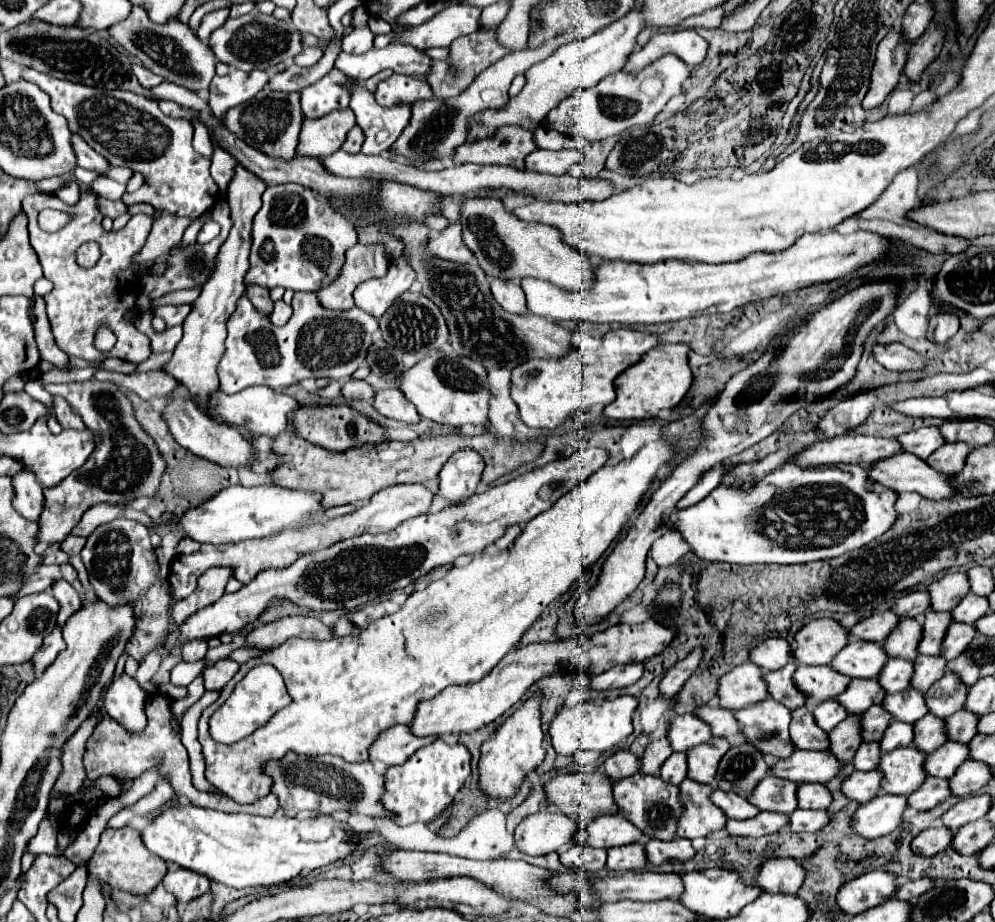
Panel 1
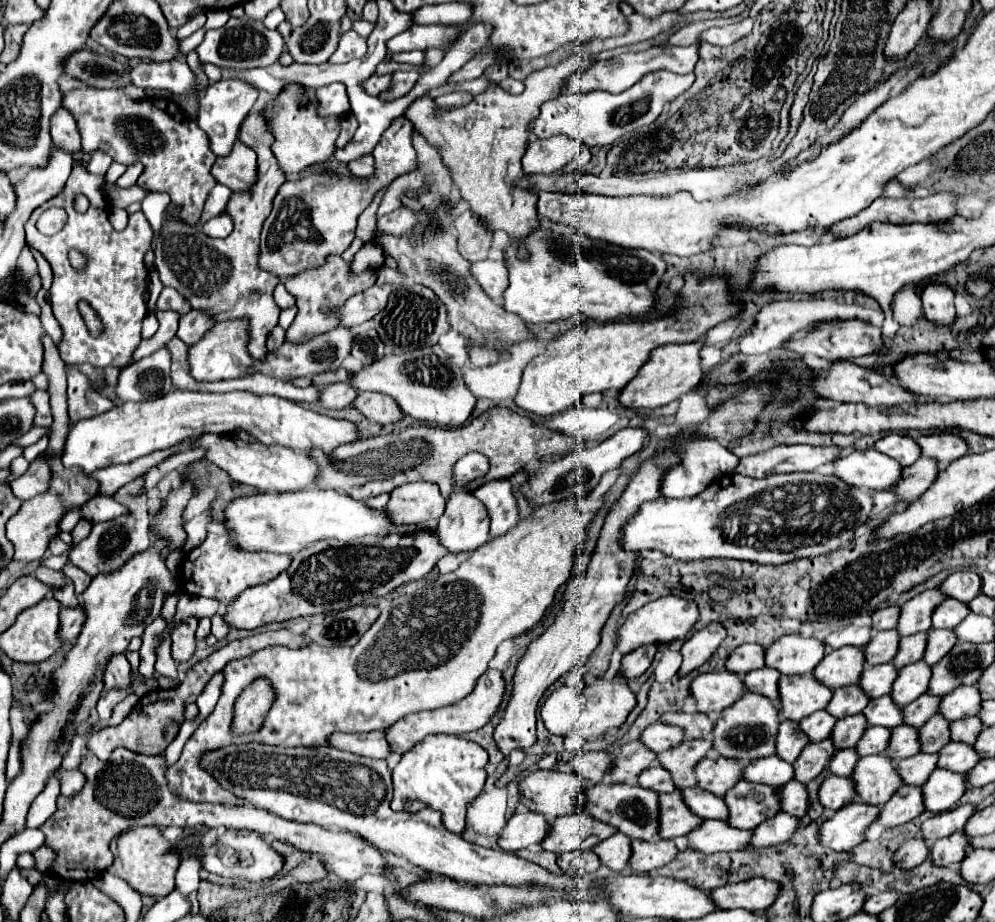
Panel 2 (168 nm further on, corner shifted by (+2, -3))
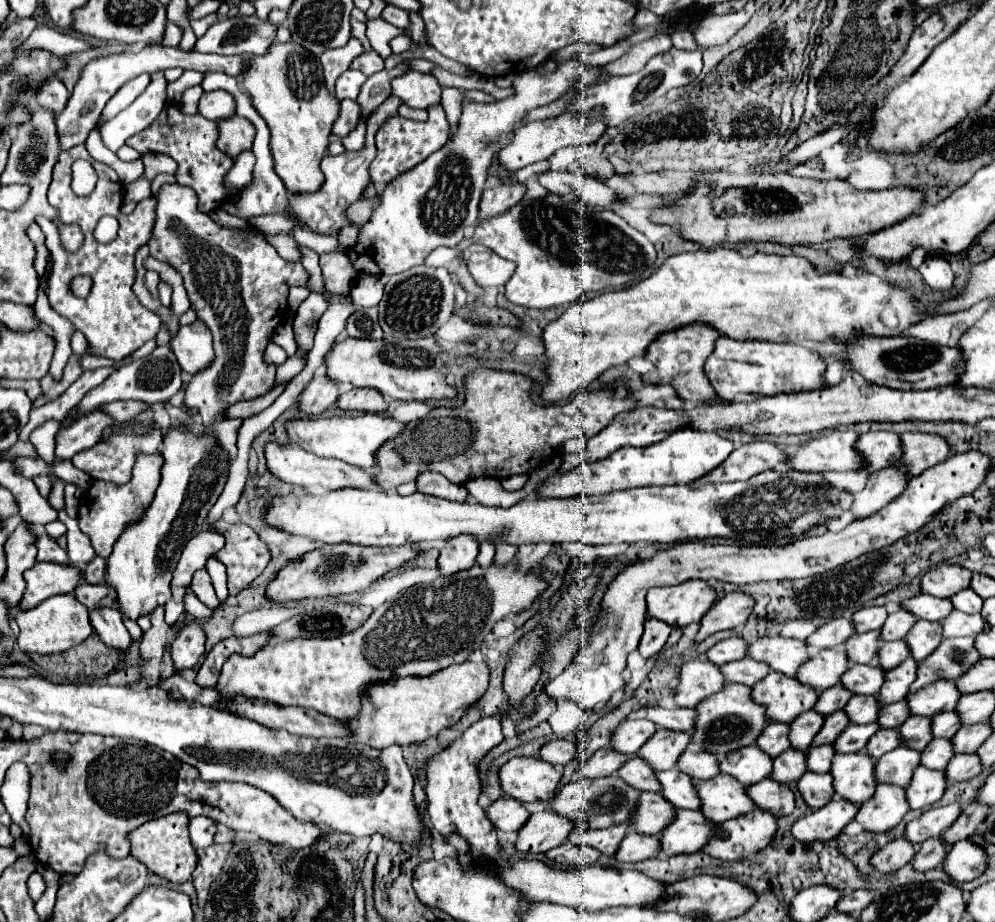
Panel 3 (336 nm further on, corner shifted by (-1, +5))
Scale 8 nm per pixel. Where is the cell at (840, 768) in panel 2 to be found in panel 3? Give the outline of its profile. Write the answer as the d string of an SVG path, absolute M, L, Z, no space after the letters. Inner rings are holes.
M825 744L825 746L817 746L817 748L809 748L807 752L807 770L811 772L829 772L833 756L837 754L837 750L833 748L833 744Z

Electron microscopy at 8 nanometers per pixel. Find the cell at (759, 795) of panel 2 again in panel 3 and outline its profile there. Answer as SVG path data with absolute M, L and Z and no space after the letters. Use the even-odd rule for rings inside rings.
M719 774L705 782L695 780L695 788L703 802L701 812L715 824L723 824L733 816L743 816L745 812L753 812L757 808L753 800L745 796L747 786L737 784L737 780L725 774Z

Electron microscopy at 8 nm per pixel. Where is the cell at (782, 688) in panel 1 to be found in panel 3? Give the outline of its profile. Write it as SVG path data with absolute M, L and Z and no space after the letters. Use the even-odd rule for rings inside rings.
M743 658L743 660L723 664L721 672L727 682L739 682L739 684L753 686L753 684L757 684L757 680L763 680L767 676L769 666L765 666L753 658Z

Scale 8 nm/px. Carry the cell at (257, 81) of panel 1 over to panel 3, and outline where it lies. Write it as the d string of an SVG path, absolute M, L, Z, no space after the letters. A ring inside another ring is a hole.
M213 90L213 92L205 92L199 100L199 114L205 116L207 120L213 122L221 122L227 120L229 116L235 116L235 100L233 96L229 96L229 92L225 90Z

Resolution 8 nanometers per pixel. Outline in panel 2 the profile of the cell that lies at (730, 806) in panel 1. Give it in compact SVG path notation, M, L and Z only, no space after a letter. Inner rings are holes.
M694 786L694 788L684 788L682 792L682 800L684 804L700 818L718 818L718 820L726 820L726 804L722 798Z

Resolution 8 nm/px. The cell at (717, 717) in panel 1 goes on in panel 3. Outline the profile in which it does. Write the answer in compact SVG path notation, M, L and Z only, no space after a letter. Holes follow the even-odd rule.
M641 708L629 718L645 718L655 722L659 728L669 728L669 730L679 730L679 732L691 732L693 724L697 720L697 712L693 708L675 708L675 710L665 710L665 708Z

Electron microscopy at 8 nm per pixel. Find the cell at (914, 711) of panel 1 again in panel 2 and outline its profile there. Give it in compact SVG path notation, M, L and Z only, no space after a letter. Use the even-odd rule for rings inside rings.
M880 696L868 702L868 706L862 710L866 716L868 726L884 726L894 728L902 724L902 708L890 700L890 696Z

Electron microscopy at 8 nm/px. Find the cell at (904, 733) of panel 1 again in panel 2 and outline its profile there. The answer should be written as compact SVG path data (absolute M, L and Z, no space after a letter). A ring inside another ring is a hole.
M868 728L866 734L858 740L854 750L858 756L870 756L870 754L884 754L886 752L886 740L890 738L890 730L886 728Z

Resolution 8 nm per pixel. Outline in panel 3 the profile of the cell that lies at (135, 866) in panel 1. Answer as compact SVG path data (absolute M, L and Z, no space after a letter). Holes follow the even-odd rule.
M177 812L177 814L169 814L169 816L141 824L129 834L129 842L131 842L129 854L137 856L137 860L141 860L141 864L145 864L151 874L157 874L173 884L187 882L197 864L197 856L187 832L187 820L189 818L183 812Z

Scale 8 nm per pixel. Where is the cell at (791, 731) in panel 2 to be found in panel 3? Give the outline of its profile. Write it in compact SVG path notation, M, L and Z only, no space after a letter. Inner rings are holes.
M769 722L763 734L757 740L757 746L765 750L769 756L779 756L781 752L789 750L789 724Z

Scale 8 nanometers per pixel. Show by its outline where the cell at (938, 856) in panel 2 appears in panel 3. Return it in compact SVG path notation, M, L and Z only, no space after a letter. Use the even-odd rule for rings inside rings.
M929 838L921 844L919 852L913 858L913 868L923 872L931 868L939 868L947 856L947 844L941 838Z

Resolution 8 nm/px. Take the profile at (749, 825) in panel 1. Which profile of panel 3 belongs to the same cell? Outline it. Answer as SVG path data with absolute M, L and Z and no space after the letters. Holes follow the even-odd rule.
M677 810L675 822L663 830L661 850L669 856L699 852L709 836L713 836L713 822L705 820L699 810Z

